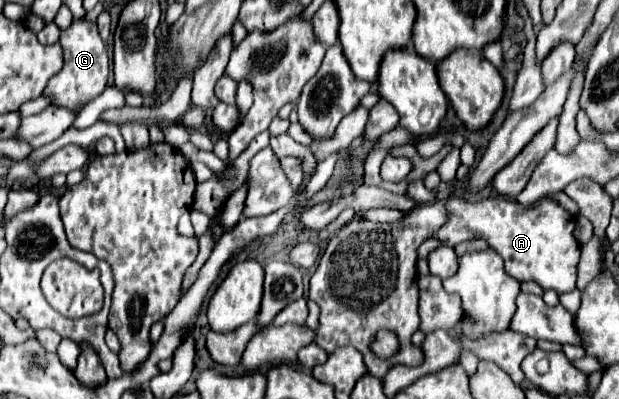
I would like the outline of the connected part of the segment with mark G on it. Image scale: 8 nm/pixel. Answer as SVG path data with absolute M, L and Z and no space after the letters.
M72 20L72 24L62 30L60 44L64 48L64 68L48 82L44 94L54 94L54 102L68 108L82 108L86 102L104 92L108 80L108 52L98 36L96 22Z

